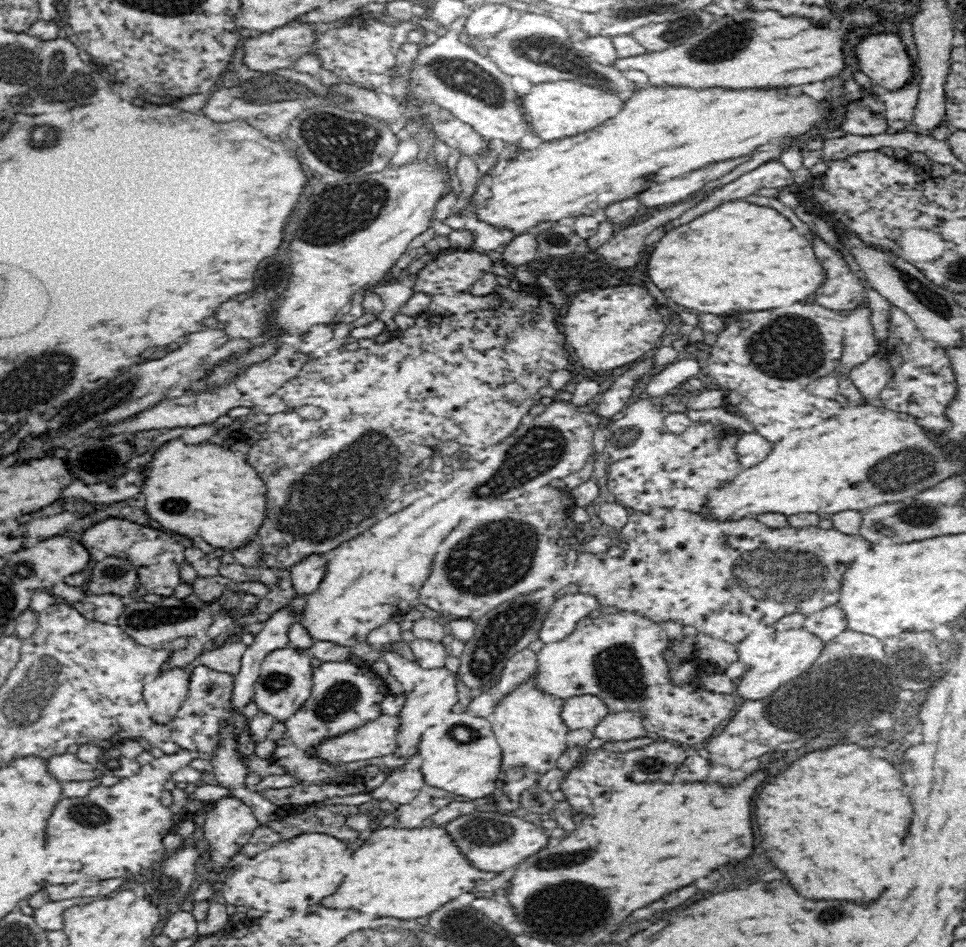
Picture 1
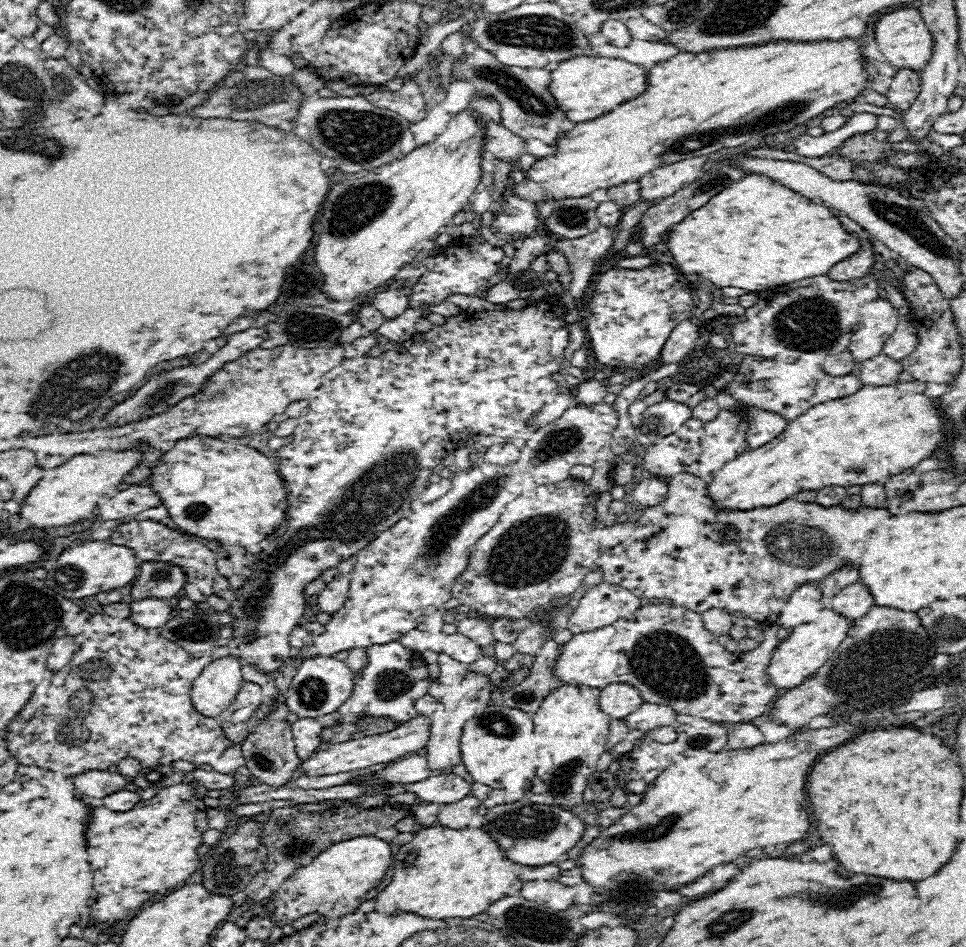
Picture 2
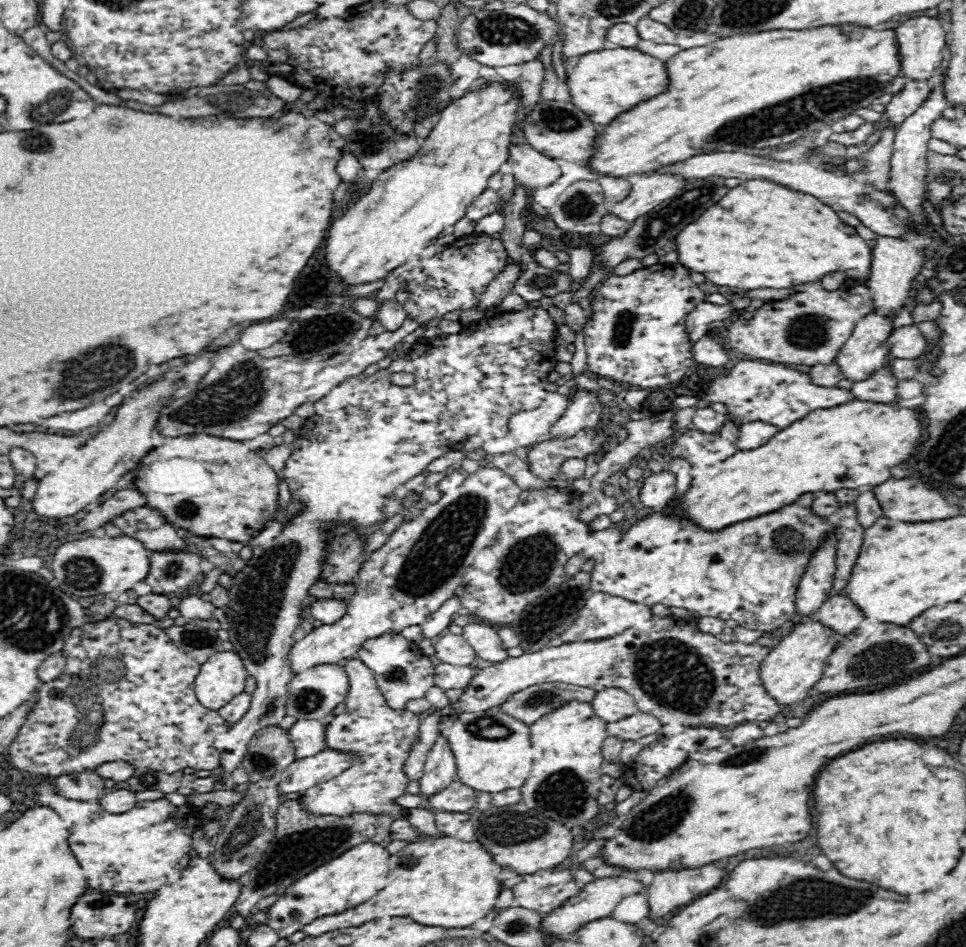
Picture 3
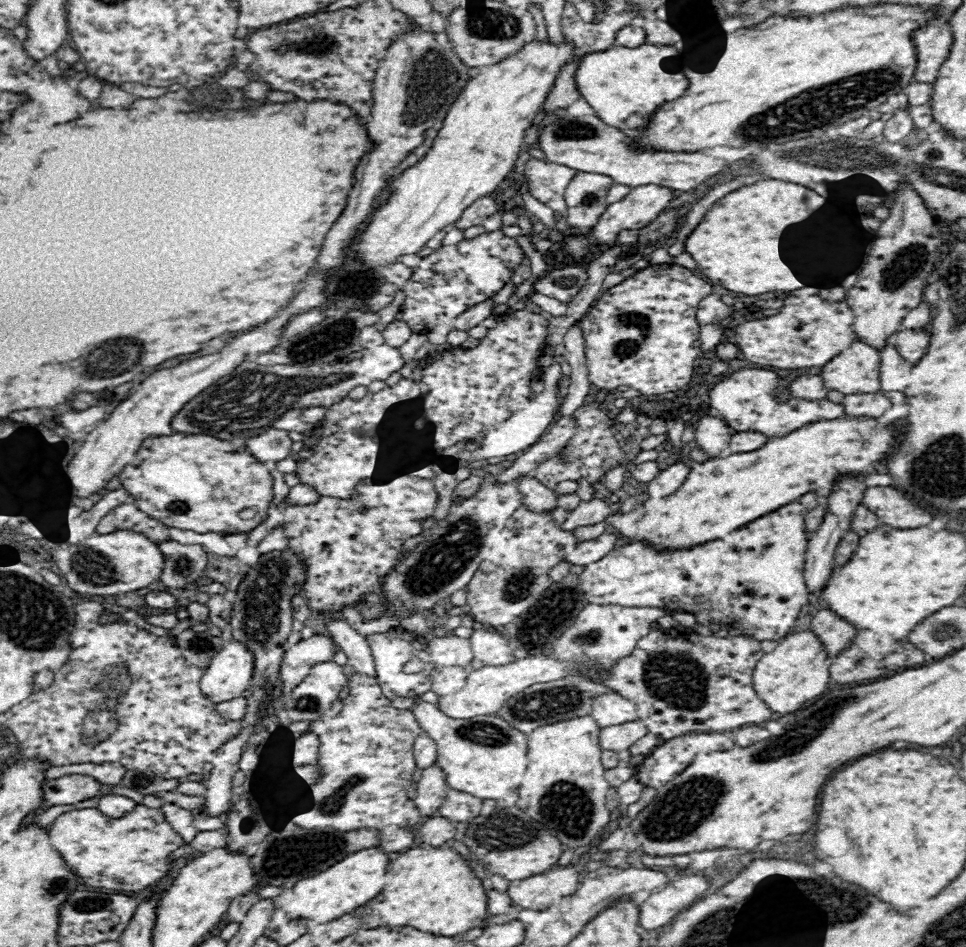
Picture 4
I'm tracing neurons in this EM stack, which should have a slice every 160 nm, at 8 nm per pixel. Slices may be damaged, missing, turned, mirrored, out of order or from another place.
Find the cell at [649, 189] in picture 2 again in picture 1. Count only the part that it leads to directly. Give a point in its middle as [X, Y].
[669, 193]

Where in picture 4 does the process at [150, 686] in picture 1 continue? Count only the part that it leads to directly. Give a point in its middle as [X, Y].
[226, 678]

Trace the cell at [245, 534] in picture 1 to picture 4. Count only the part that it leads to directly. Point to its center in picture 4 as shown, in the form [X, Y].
[196, 484]

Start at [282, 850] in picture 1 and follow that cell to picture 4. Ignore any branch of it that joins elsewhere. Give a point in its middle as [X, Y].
[357, 880]

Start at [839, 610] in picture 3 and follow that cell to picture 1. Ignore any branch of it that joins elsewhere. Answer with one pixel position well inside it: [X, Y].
[826, 624]

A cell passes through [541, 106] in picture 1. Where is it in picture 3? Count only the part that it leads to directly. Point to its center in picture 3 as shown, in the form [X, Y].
[607, 82]

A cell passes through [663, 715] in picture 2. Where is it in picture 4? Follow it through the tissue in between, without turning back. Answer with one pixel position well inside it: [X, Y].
[620, 737]

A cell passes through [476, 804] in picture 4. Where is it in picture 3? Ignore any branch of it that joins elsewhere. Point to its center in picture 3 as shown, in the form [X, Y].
[458, 797]

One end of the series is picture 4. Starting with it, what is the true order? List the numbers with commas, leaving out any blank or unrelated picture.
4, 3, 2, 1

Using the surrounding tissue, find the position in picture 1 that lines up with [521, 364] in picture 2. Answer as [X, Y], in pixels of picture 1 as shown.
[497, 377]

